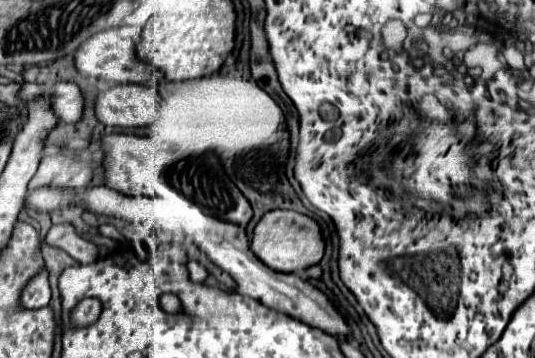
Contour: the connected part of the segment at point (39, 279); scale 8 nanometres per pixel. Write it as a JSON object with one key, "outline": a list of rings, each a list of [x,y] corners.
{"outline":[[[43,269],[33,277],[33,281],[29,281],[23,287],[19,303],[25,309],[41,309],[49,303],[49,299],[51,299],[51,289],[49,289],[49,281],[47,281],[47,269]]]}

